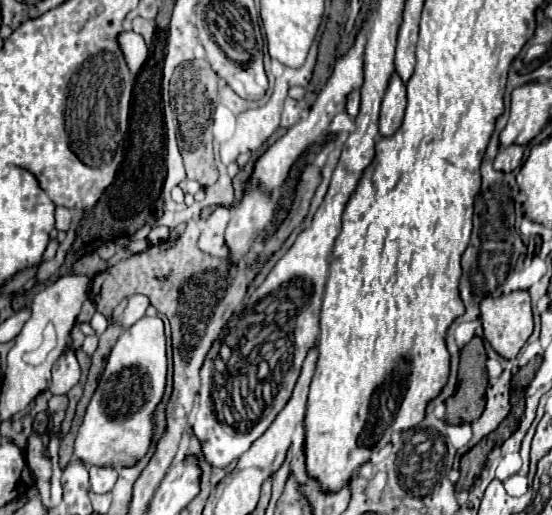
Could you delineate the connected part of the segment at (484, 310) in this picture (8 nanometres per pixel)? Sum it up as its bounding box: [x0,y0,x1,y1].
[480,291,534,359]

